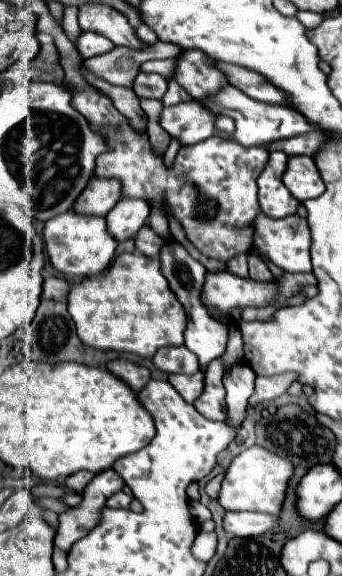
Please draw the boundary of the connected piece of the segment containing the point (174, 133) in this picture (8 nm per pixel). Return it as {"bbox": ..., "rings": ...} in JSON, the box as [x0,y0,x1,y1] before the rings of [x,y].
{"bbox":[158,101,216,147],"rings":[[[188,101],[164,107],[158,123],[170,137],[176,137],[180,145],[186,147],[214,135],[214,119],[216,115],[198,101]]]}

